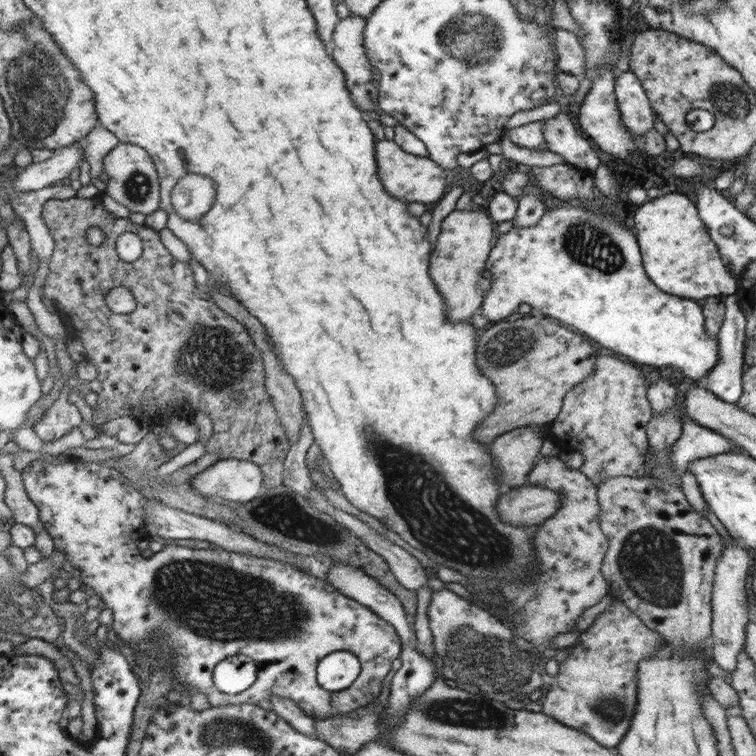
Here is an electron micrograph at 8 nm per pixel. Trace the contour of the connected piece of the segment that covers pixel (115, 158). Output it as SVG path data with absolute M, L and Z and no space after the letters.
M120 142L104 159L104 172L110 177L105 193L127 206L132 212L144 214L162 208L162 186L159 172L150 152L137 145Z

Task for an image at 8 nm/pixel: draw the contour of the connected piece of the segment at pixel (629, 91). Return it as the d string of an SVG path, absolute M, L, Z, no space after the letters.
M631 70L619 73L614 93L622 123L633 135L641 138L654 125L653 114L643 88L639 86L639 80L631 74Z

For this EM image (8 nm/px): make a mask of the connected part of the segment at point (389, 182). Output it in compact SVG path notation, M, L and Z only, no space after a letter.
M382 139L375 144L375 152L379 152L379 181L383 180L382 188L397 200L405 203L437 202L443 196L445 188L445 172L443 168L431 161L429 157L415 156L408 153L400 145L391 140Z

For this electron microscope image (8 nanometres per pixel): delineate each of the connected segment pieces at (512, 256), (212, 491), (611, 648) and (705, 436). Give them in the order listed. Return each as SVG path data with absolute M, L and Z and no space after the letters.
M563 202L555 208L545 208L538 221L535 226L529 228L513 225L508 232L500 234L494 246L490 248L491 260L487 260L487 272L491 272L492 277L490 281L487 279L484 282L486 290L481 312L488 321L501 321L505 316L516 312L519 304L527 304L533 313L586 334L588 339L603 347L606 352L621 354L632 363L679 369L687 381L703 381L717 366L718 339L717 336L706 334L703 309L692 299L665 294L649 282L639 260L639 250L633 232L621 222L617 222L613 214L593 210L585 204Z
M220 459L194 475L190 486L212 499L221 499L231 505L255 500L263 491L264 474L258 463Z
M612 597L611 599L610 606L599 613L582 633L579 633L573 645L565 648L567 656L563 662L558 662L557 676L552 679L544 677L544 687L538 694L541 713L545 713L546 716L569 728L585 732L587 736L593 736L593 740L597 740L599 744L607 744L607 748L615 746L621 740L638 706L638 678L635 674L639 660L657 655L666 643L661 633L644 625L642 619L631 612L626 604Z
M692 421L682 423L682 434L670 448L668 462L677 473L687 470L692 460L718 455L734 449L730 439Z

